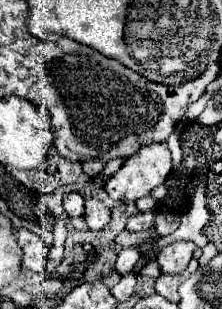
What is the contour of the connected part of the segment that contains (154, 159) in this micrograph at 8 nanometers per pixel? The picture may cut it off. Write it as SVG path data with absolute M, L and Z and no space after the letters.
M166 142L148 144L124 160L120 170L104 184L116 202L136 202L162 184L172 170L172 154Z

